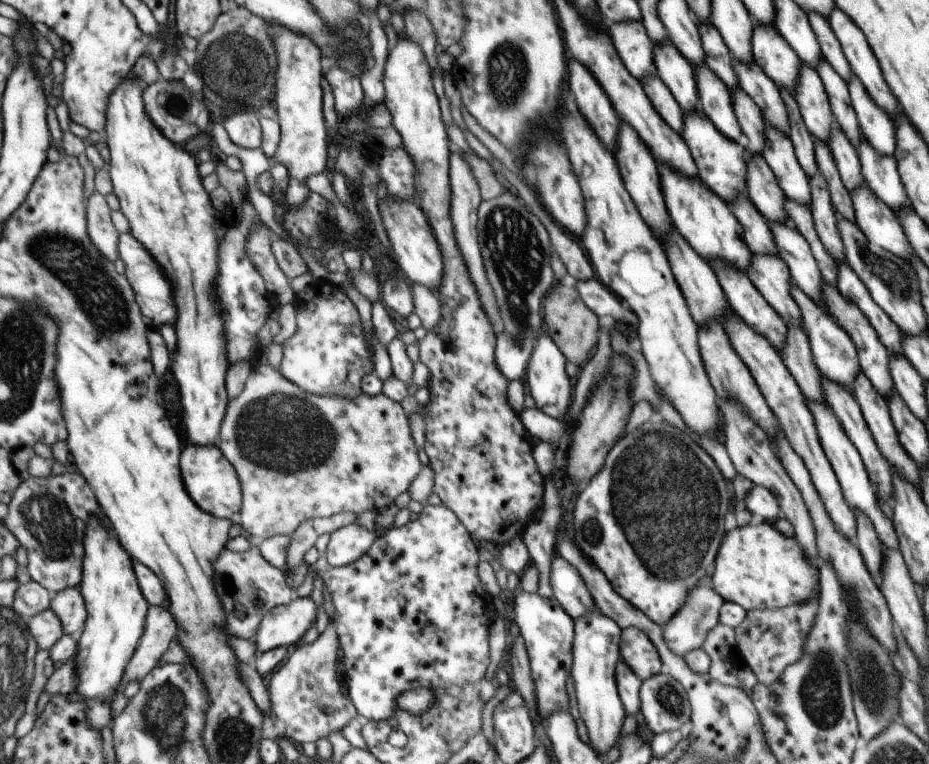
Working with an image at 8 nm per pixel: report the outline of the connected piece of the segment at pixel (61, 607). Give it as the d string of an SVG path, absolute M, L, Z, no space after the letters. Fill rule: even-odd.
M67 587L51 597L51 608L62 620L67 635L80 635L86 627L88 612L81 587Z

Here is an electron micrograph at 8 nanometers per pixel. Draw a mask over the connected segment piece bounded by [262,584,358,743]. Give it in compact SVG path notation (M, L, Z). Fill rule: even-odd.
M323 584L322 605L328 623L322 635L313 644L297 645L283 666L272 674L269 686L273 708L271 713L264 713L263 739L291 737L300 743L317 742L320 738L327 738L331 732L341 732L353 718L358 718L353 701L341 692L343 682L337 656L337 648L341 644L333 622L336 609L331 594Z

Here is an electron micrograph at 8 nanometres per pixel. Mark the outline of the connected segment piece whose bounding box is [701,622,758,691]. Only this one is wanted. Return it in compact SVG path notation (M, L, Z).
M718 622L707 631L701 648L710 658L707 673L714 681L743 691L757 685L757 677L738 652L734 629Z

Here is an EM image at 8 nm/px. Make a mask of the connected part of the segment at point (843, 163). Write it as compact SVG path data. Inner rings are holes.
M838 126L829 129L826 145L831 151L843 186L850 191L863 185L864 178L860 175L860 162L856 148Z

